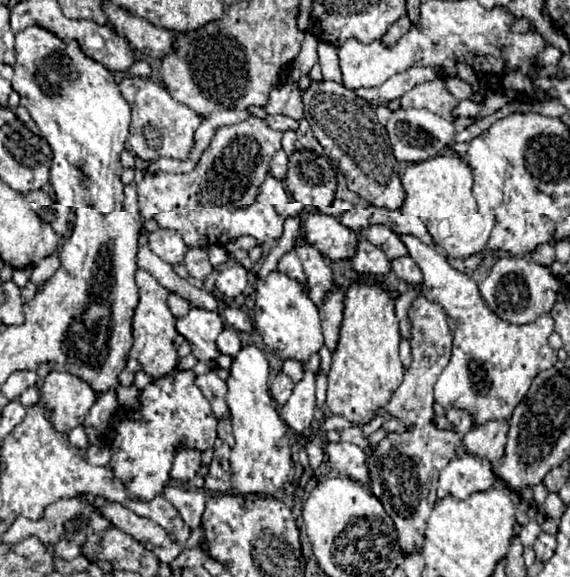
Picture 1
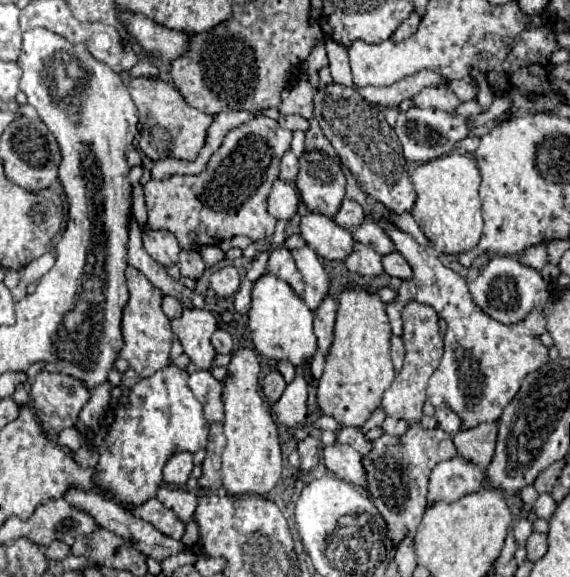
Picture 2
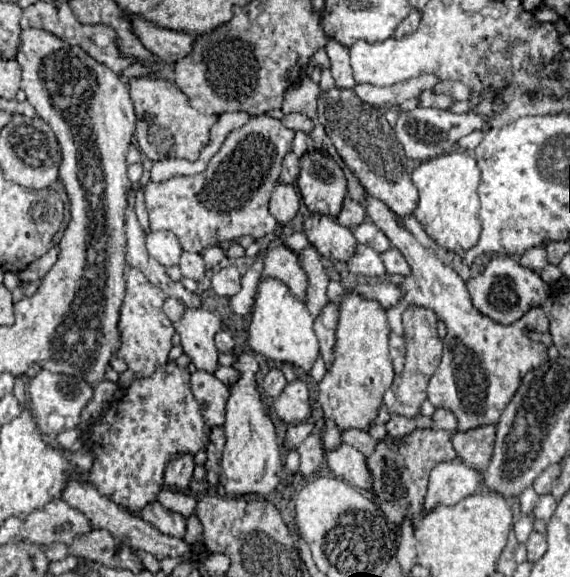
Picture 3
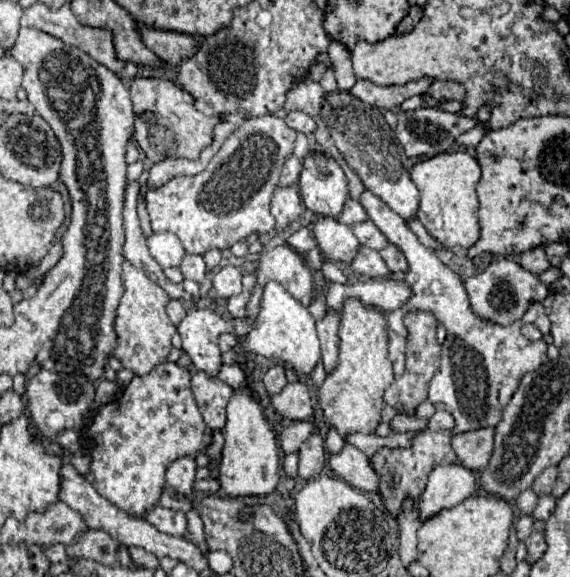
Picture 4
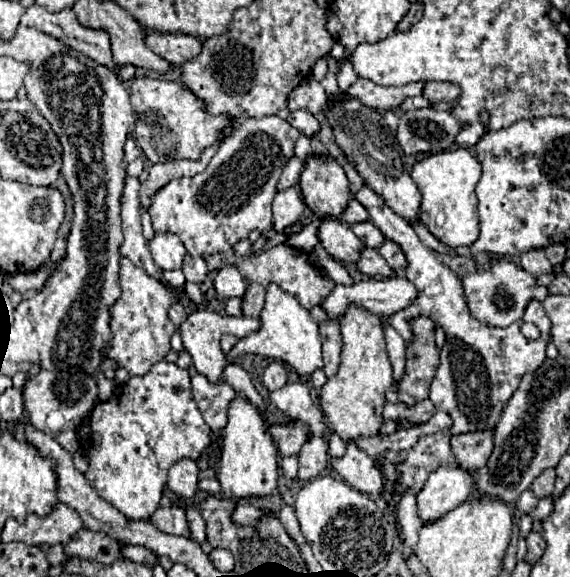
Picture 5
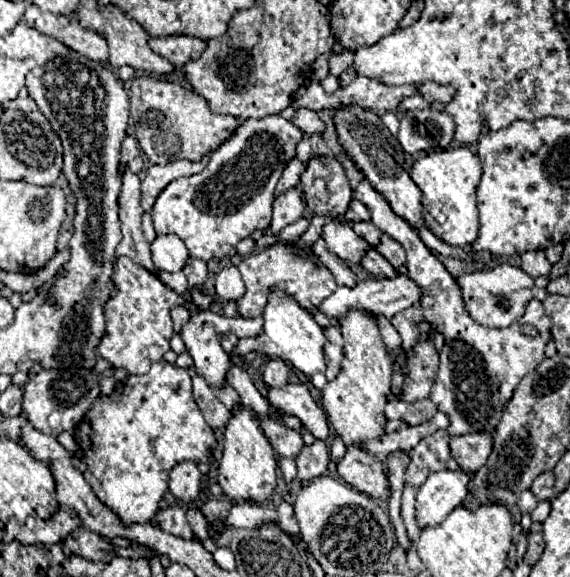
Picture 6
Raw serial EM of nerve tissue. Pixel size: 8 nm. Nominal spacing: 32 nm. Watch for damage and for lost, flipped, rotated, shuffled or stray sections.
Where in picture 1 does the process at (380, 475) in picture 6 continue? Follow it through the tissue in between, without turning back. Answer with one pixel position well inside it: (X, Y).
(348, 460)

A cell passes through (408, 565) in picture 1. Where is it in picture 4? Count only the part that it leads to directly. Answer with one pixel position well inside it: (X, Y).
(409, 520)

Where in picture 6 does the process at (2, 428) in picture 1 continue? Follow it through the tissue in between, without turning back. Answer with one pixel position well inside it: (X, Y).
(10, 404)

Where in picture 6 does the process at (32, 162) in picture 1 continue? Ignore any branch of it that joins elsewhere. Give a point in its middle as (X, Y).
(25, 146)

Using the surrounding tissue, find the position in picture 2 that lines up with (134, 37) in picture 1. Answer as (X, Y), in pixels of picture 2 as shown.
(142, 37)

